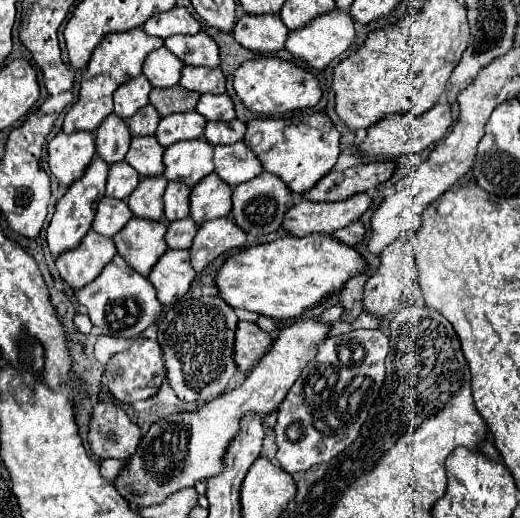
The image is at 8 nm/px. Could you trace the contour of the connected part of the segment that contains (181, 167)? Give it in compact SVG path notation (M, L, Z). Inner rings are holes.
M205 139L173 143L163 153L165 177L195 187L205 175L213 173L213 145Z

